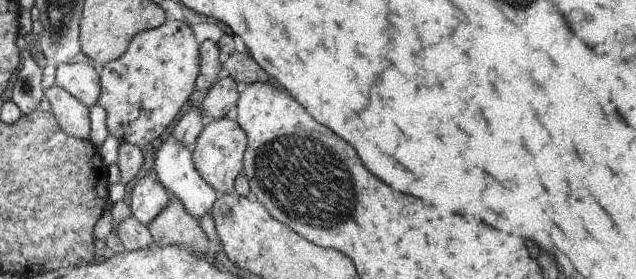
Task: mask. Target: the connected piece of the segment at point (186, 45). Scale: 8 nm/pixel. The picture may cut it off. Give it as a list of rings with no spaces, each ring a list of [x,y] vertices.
[[[164,22],[154,30],[138,32],[128,44],[126,52],[98,68],[98,104],[106,112],[106,130],[110,136],[118,138],[124,144],[134,144],[138,148],[150,144],[154,138],[162,136],[162,130],[174,120],[180,106],[188,100],[190,92],[194,92],[194,82],[200,72],[200,46],[194,40],[192,28],[184,22]]]

